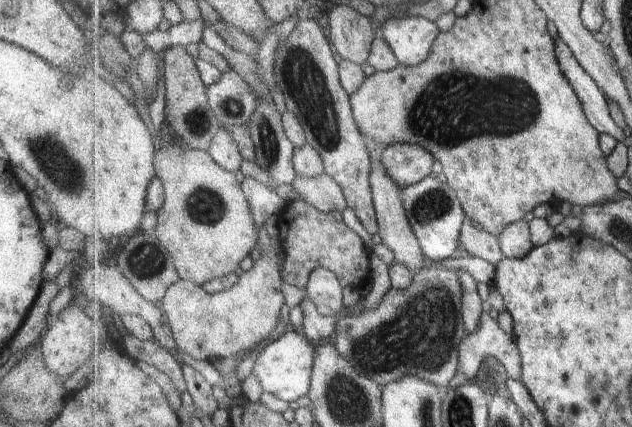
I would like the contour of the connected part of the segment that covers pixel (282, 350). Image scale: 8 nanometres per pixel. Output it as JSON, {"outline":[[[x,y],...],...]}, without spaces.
{"outline":[[[288,328],[286,334],[272,341],[261,351],[253,365],[253,375],[266,392],[288,403],[305,397],[312,390],[312,375],[316,362],[317,344],[304,334]]]}

